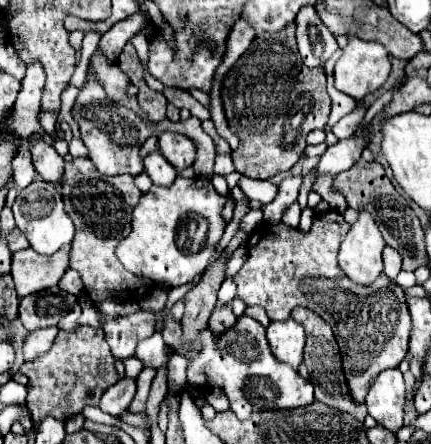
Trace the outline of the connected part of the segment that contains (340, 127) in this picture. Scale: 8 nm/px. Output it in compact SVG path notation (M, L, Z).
M358 106L354 112L350 112L348 116L344 116L336 126L332 126L332 132L334 132L334 136L338 138L338 140L342 140L342 138L350 138L352 134L354 134L354 130L356 130L356 126L360 124L360 120L362 120L362 116L364 116L364 108L362 106Z

